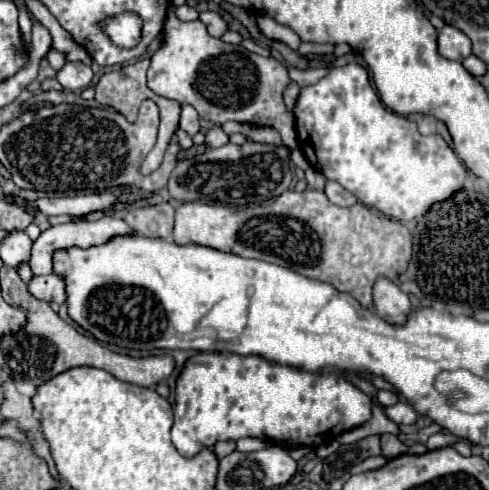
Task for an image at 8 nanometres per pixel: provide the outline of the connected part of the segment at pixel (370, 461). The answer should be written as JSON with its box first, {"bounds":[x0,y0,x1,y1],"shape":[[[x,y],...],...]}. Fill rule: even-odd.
{"bounds":[351,456,387,474],"shape":[[[373,456],[373,458],[367,458],[363,460],[363,464],[357,464],[355,468],[351,468],[351,474],[359,474],[359,472],[367,472],[367,470],[375,470],[375,468],[381,468],[387,460],[383,456]]]}

